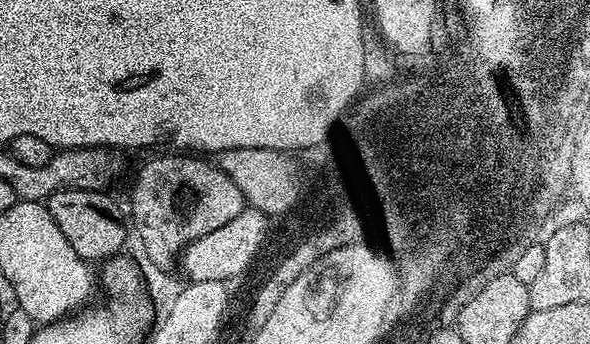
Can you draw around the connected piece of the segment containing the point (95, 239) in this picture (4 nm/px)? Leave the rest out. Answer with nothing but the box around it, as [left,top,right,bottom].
[44,189,128,263]

